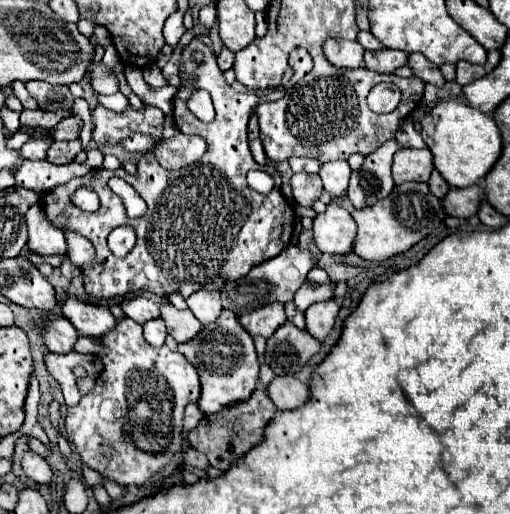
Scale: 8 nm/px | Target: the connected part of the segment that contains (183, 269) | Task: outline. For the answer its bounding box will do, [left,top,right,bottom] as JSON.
[41,38,297,300]

